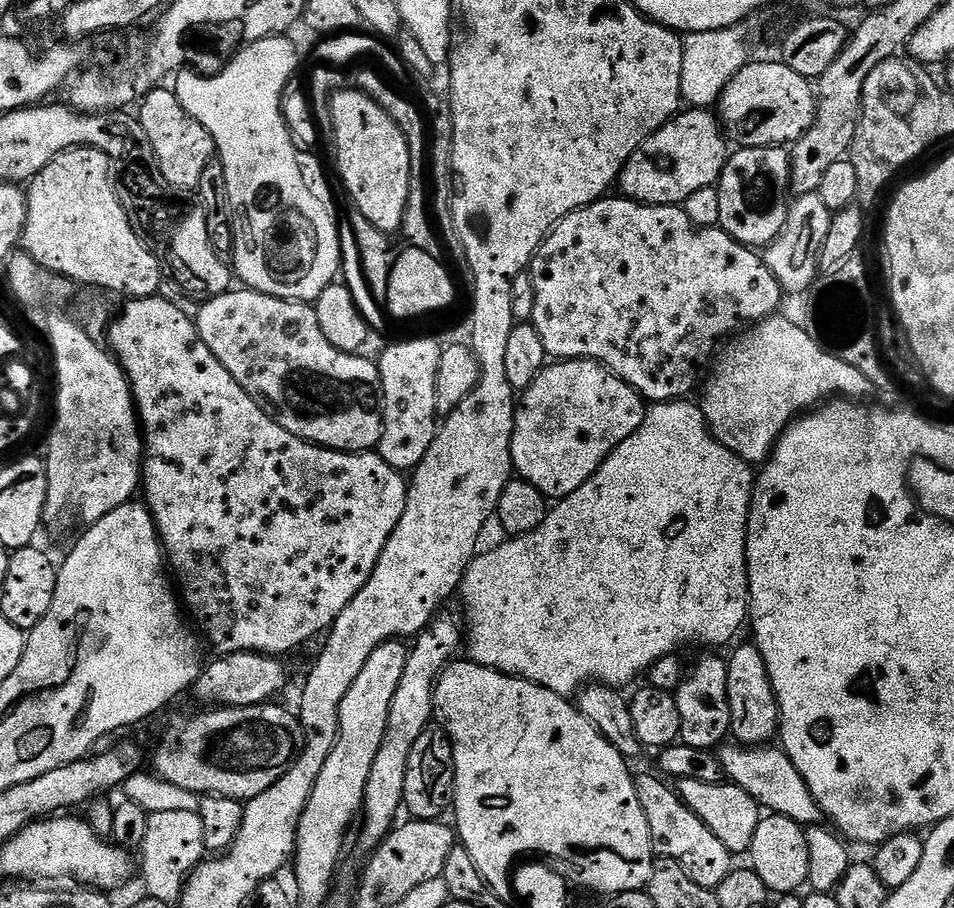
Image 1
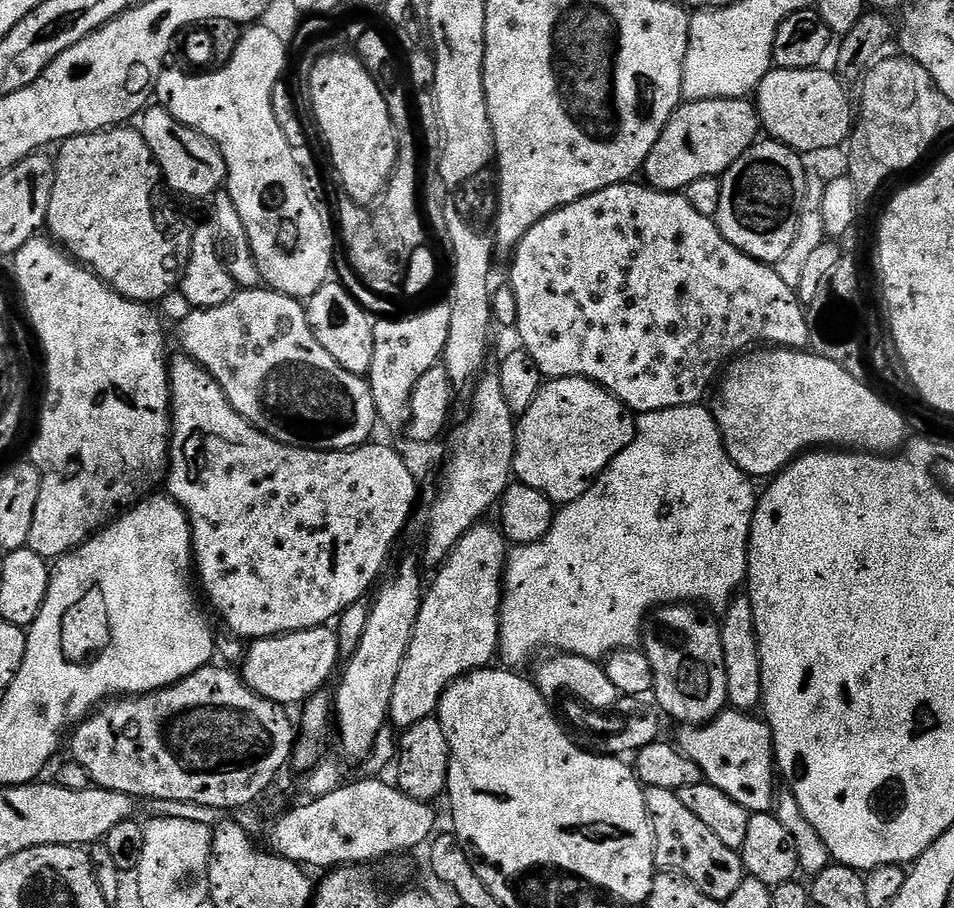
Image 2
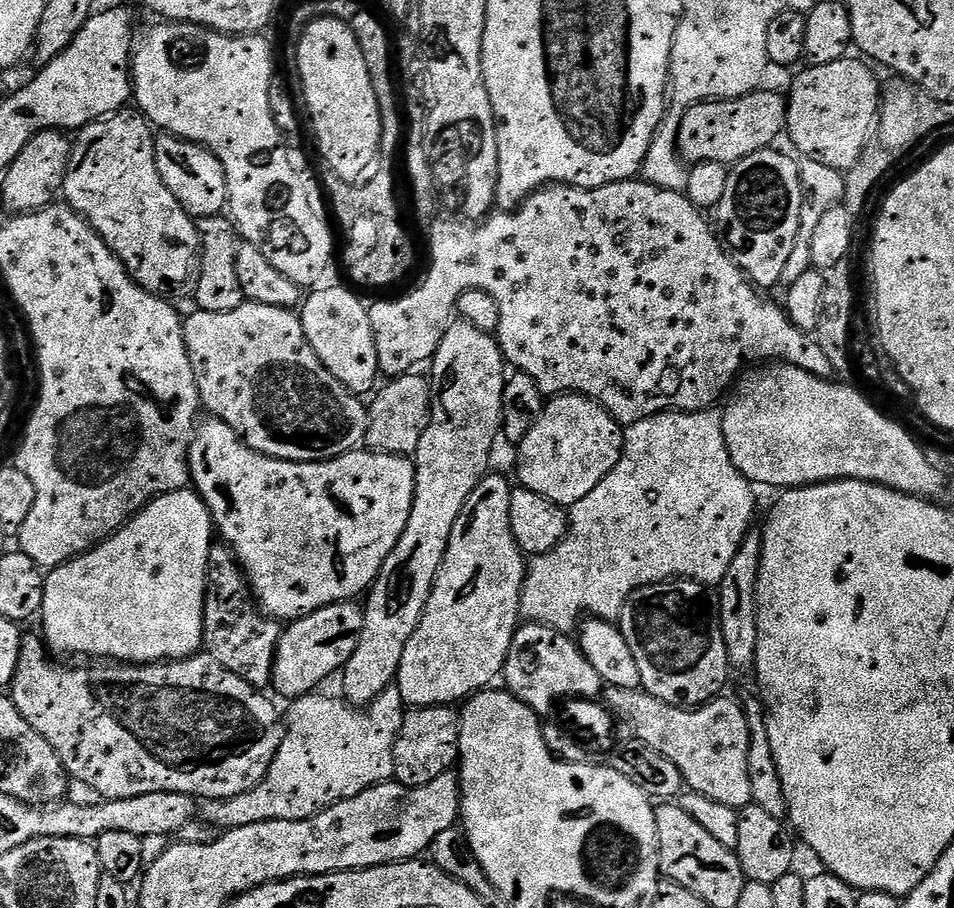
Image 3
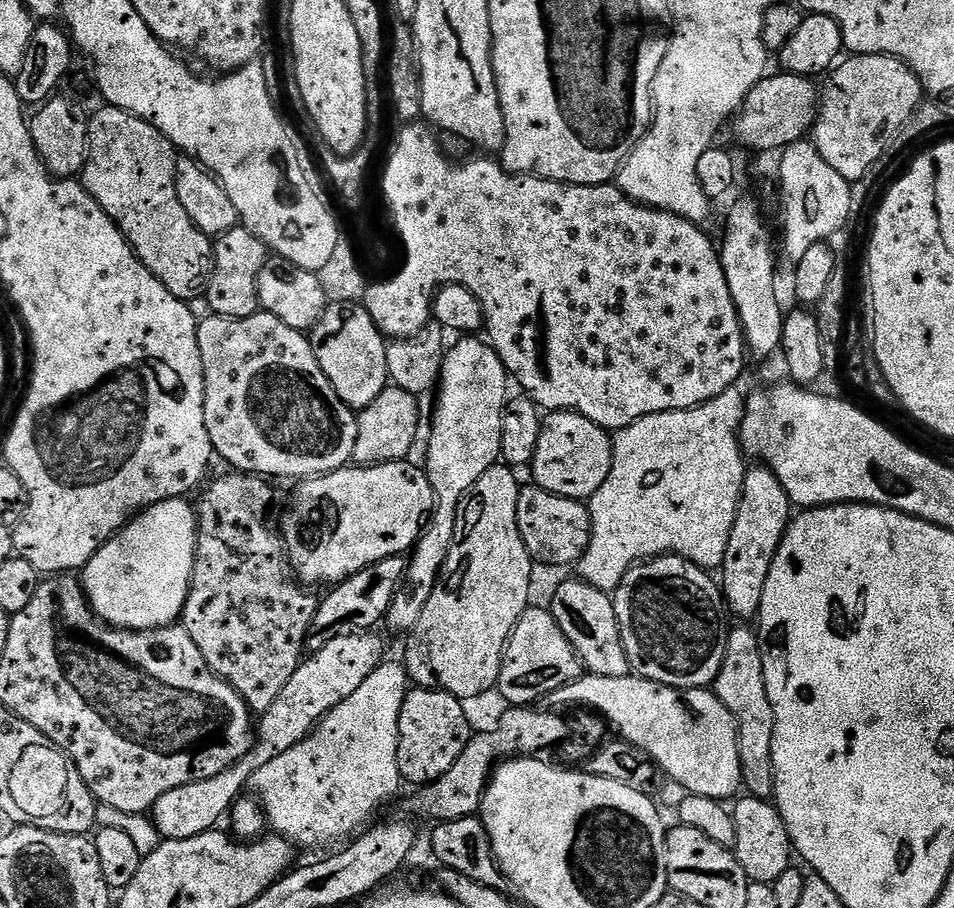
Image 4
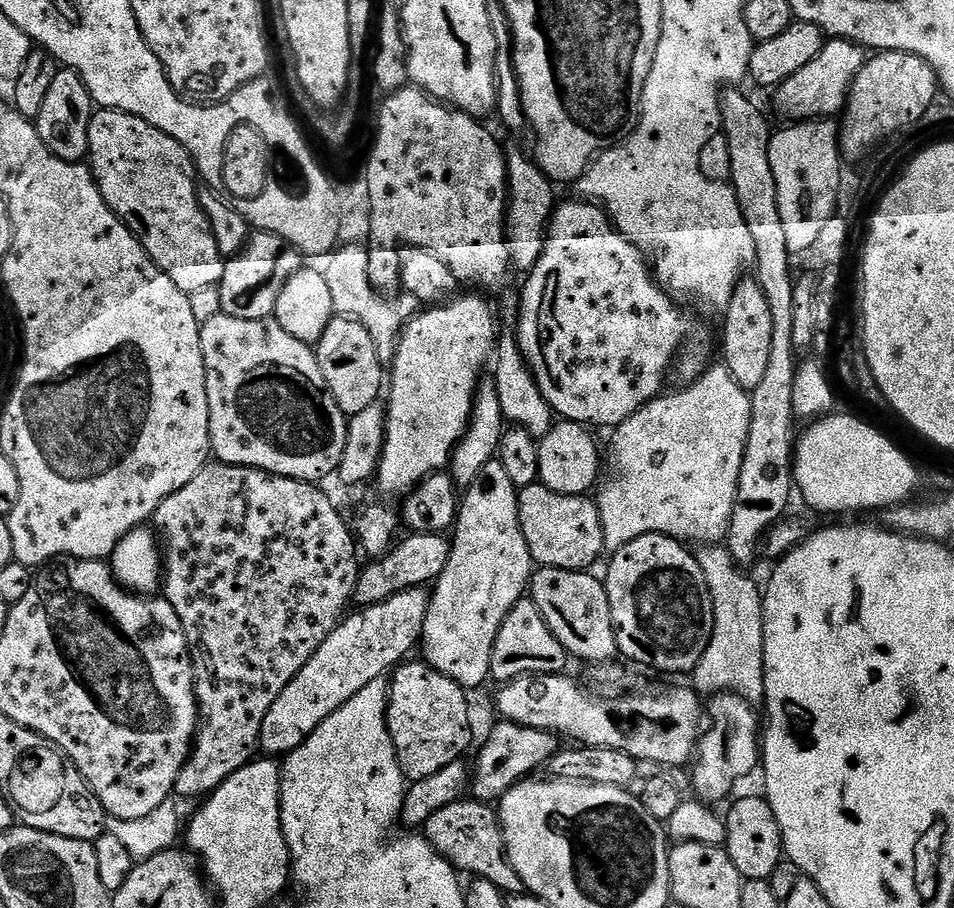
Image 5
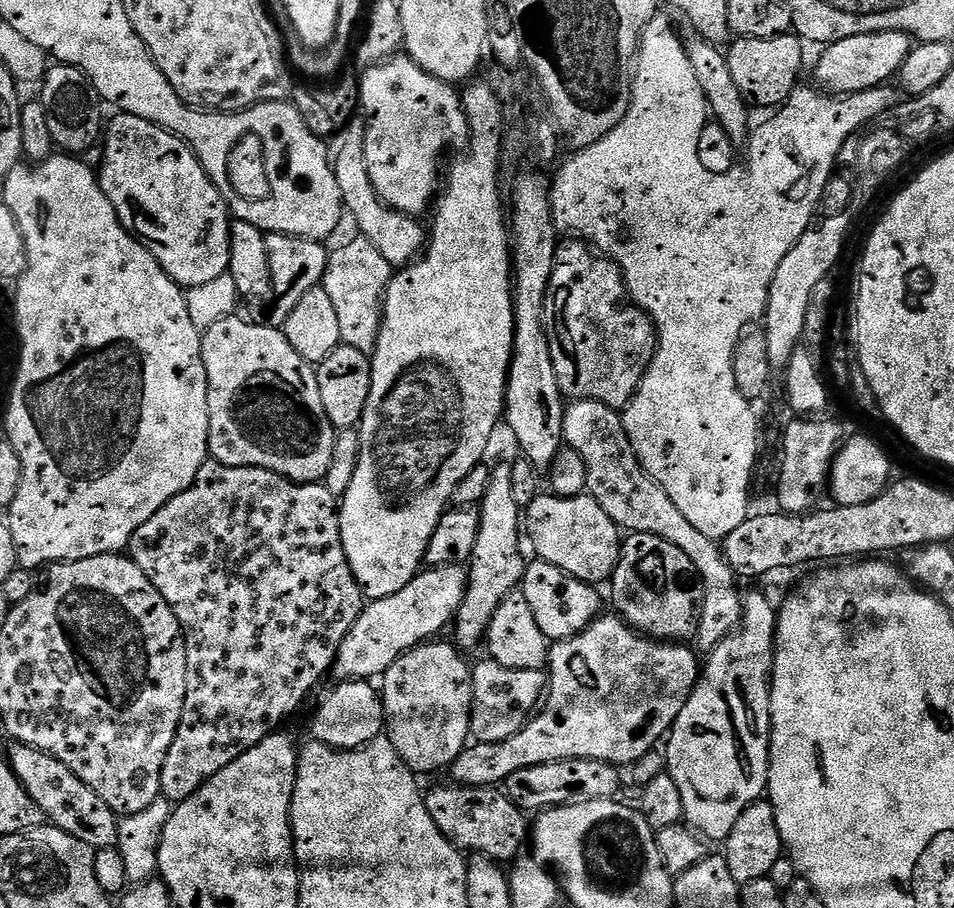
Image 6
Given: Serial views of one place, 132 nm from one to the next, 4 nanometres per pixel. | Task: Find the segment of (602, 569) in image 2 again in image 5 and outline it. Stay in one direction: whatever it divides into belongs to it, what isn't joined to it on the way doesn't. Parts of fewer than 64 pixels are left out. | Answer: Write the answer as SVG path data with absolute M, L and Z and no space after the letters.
M723 366L717 368L709 367L703 376L697 376L691 381L681 392L669 391L667 394L661 394L656 399L651 400L646 406L642 406L630 418L626 418L626 422L616 425L612 440L612 456L616 459L616 476L612 476L608 480L608 485L604 489L599 489L598 507L600 517L602 518L602 526L604 527L604 539L613 545L619 546L629 544L634 538L638 538L642 534L650 534L651 532L661 532L664 536L672 536L681 542L689 542L693 540L696 546L716 546L727 537L728 527L730 526L730 518L732 511L736 505L736 495L738 494L738 478L742 470L742 458L746 450L746 438L750 434L750 402L751 395L744 392L738 382L734 382L734 378L730 378L728 369Z

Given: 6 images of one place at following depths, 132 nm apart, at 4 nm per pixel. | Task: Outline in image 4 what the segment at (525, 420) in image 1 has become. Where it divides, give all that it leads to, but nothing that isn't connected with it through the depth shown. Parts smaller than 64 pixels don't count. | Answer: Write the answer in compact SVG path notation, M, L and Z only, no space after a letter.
M550 412L543 417L530 471L535 487L571 500L587 501L606 482L612 465L613 437L577 412Z

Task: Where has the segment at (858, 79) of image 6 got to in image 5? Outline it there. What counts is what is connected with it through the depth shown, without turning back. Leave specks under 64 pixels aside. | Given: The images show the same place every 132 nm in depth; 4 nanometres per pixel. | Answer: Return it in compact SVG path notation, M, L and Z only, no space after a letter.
M829 39L814 62L806 62L798 74L790 74L790 78L786 78L786 82L771 93L772 100L788 122L839 117L848 102L848 91L852 89L854 78L864 69L865 63L866 52L860 45L852 44L849 40Z

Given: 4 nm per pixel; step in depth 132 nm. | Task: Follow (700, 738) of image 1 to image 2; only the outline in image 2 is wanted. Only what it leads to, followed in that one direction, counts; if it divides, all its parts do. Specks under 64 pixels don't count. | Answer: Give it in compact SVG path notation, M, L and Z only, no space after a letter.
M691 602L683 604L666 604L663 608L655 609L648 613L644 621L644 631L642 633L642 651L646 654L646 658L650 658L650 666L654 670L654 697L655 703L658 705L661 713L665 717L668 716L672 720L677 720L680 726L695 726L697 724L708 724L714 717L719 716L725 711L728 704L728 691L726 690L726 662L722 654L722 638L720 637L720 625L717 617L712 617L711 611L705 610L703 607L697 606Z

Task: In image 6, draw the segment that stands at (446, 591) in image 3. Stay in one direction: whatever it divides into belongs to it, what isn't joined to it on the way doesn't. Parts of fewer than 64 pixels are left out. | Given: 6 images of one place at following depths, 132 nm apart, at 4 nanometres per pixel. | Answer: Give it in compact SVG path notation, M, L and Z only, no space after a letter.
M500 464L491 469L492 477L486 486L486 494L478 506L480 509L480 525L478 526L478 542L474 542L474 554L467 565L468 589L462 598L462 604L454 621L456 628L455 643L461 649L481 647L487 637L490 618L494 618L494 610L502 606L502 602L511 592L517 591L520 581L524 579L526 559L520 553L522 544L522 510L518 502L514 502L511 489L510 474L512 464Z

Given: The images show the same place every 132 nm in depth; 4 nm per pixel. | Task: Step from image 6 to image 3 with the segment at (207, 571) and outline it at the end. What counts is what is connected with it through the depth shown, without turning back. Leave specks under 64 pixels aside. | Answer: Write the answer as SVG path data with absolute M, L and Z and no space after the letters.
M214 546L208 559L208 589L204 595L203 651L226 666L230 674L238 674L248 684L264 690L271 685L276 647L281 625L265 616L256 603L244 569L227 546Z

